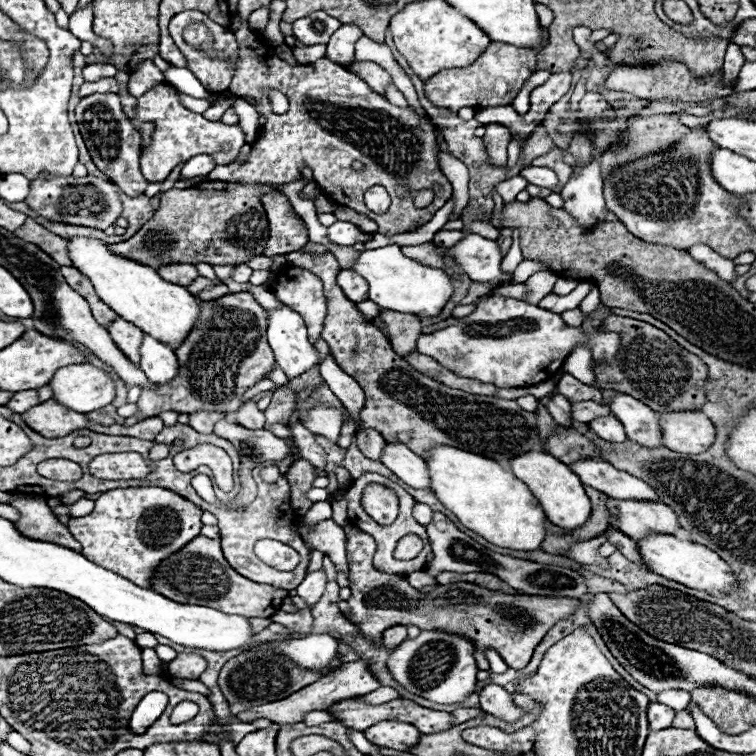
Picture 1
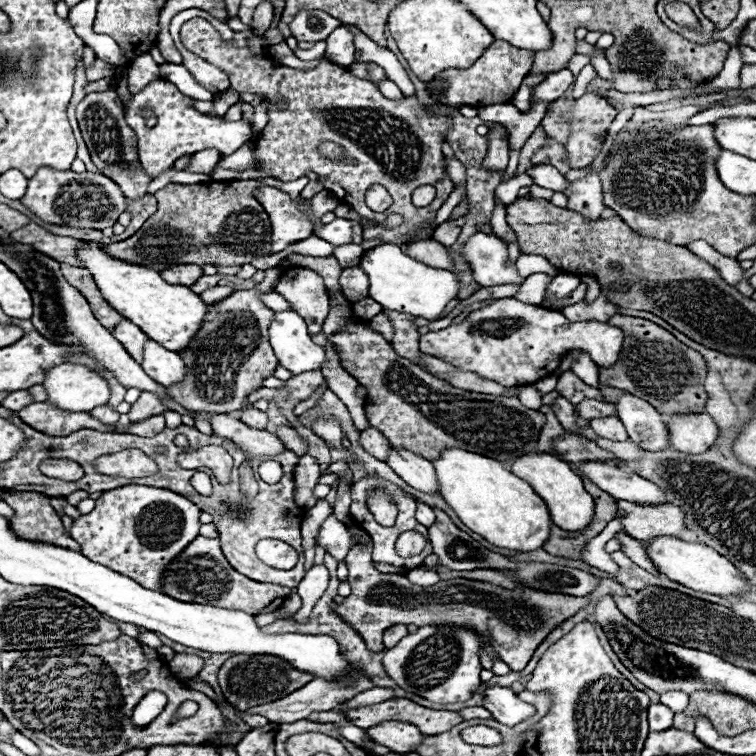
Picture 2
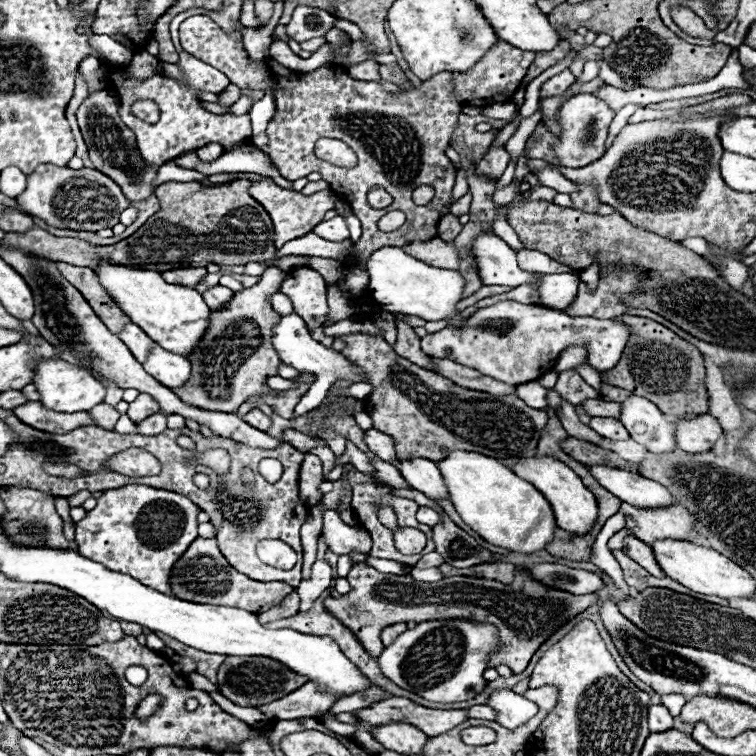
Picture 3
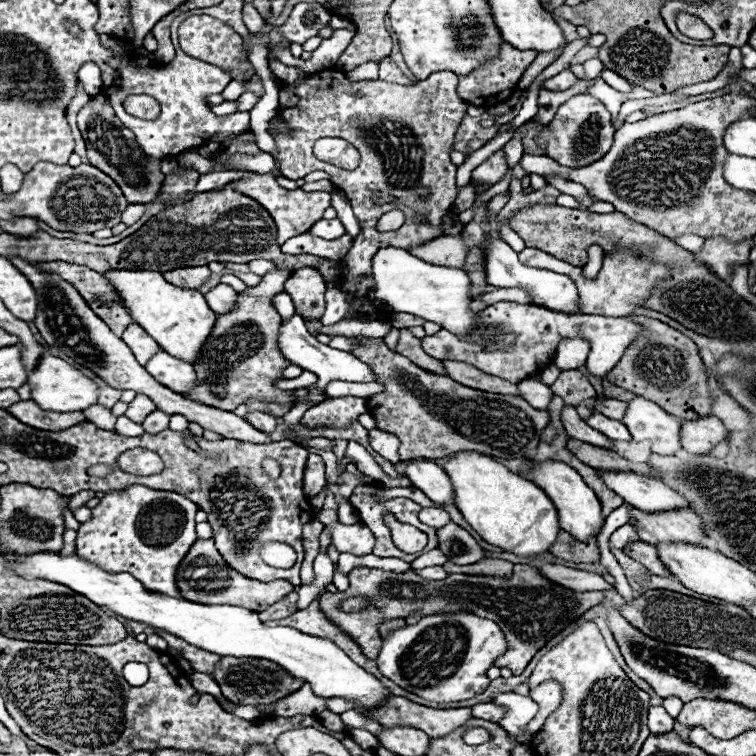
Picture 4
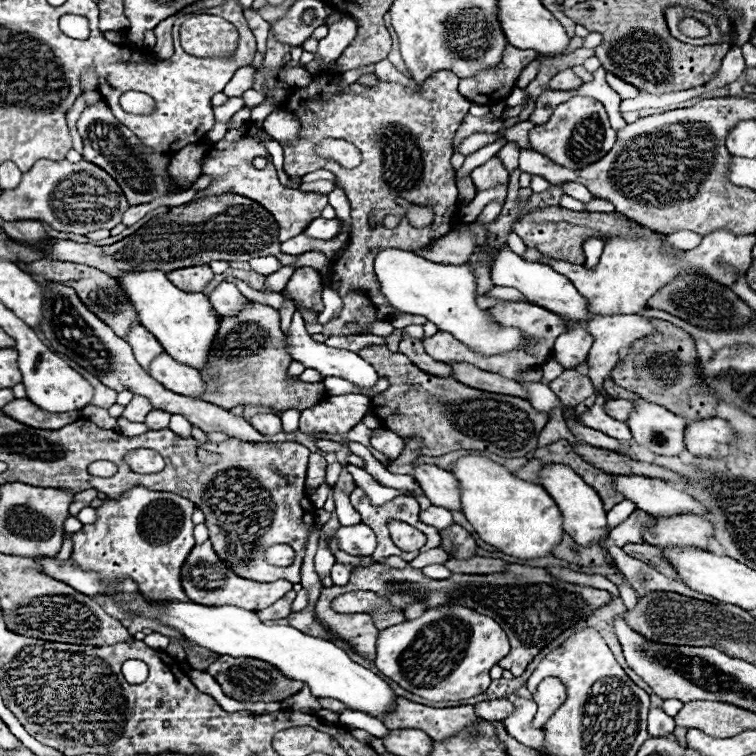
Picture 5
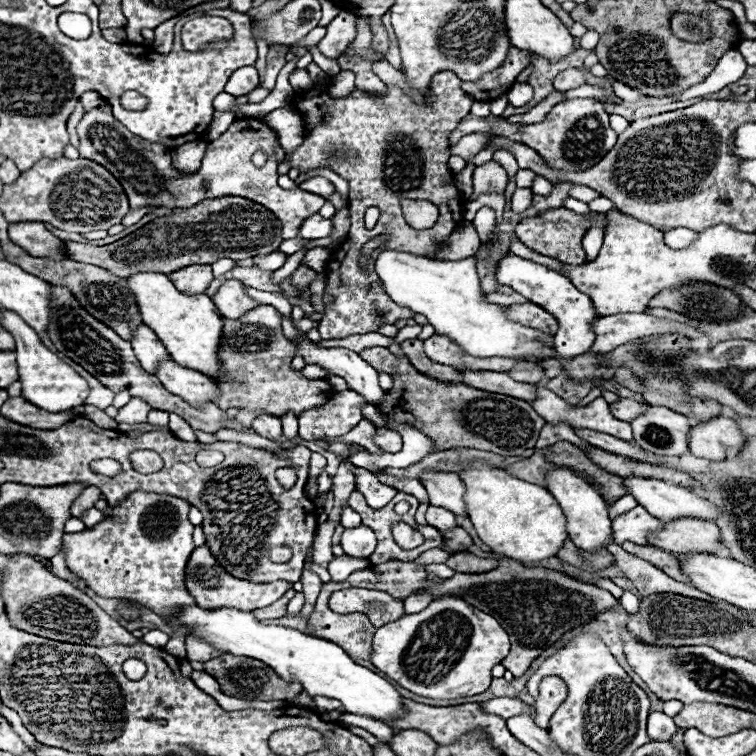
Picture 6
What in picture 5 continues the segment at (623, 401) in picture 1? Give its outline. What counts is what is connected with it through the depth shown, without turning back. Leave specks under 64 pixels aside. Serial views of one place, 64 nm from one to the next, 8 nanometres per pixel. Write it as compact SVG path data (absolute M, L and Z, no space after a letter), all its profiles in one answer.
M642 398L634 400L634 408L626 424L630 426L634 440L654 454L678 456L684 450L686 418L668 412L658 404Z

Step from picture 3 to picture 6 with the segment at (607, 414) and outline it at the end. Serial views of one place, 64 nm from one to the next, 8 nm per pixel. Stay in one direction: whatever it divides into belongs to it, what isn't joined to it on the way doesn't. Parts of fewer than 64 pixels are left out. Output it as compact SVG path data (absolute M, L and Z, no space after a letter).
M622 398L622 400L610 404L612 416L616 416L618 420L626 420L626 422L630 422L632 418L636 418L636 416L638 416L640 412L644 412L646 408L648 408L648 404L640 404L640 402L630 400L630 398Z

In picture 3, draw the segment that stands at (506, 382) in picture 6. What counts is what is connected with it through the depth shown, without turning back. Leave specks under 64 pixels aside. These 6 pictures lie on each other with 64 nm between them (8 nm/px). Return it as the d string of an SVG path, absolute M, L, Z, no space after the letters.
M432 358L432 364L436 364L436 372L448 380L452 380L454 384L462 386L462 388L468 388L468 390L480 390L480 392L488 392L488 394L496 394L496 396L502 396L502 394L514 394L516 392L516 386L508 386L508 384L502 384L494 378L488 378L484 374L480 374L478 370L472 370L472 368L466 368L462 364L456 364L448 358Z

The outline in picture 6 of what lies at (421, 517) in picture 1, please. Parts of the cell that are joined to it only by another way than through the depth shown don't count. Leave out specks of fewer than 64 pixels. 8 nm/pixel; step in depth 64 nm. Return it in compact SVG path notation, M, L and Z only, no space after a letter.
M430 506L428 512L426 512L426 522L434 528L438 528L440 532L444 530L450 530L456 526L456 518L452 512L448 512L446 508L440 508L440 506Z

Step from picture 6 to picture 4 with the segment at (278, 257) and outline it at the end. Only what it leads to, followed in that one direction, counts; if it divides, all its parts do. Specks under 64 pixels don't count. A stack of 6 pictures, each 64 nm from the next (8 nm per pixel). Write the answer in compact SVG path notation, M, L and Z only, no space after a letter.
M252 260L248 262L248 266L250 266L250 272L256 272L256 276L264 276L266 272L276 268L272 260Z

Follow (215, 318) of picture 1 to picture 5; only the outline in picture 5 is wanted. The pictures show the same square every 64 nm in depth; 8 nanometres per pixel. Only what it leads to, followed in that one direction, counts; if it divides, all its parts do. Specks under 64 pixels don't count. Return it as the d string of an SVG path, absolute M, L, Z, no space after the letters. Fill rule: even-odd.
M282 266L280 270L268 274L266 276L266 290L264 292L282 292L286 282L290 280L292 272L294 272L294 266ZM248 302L238 316L220 318L220 328L214 336L208 364L200 370L202 380L206 382L206 390L200 400L216 404L220 408L236 408L236 406L270 406L274 410L288 408L312 408L312 404L320 404L326 398L326 390L322 382L302 384L296 378L286 374L292 358L284 346L284 334L280 330L280 314L272 306ZM134 396L132 402L126 406L126 410L124 410L122 416L128 418L130 422L144 423L144 418L146 418L146 414L148 414L150 410L154 410L154 408L152 408L152 404L150 404L148 398L144 398L144 396Z

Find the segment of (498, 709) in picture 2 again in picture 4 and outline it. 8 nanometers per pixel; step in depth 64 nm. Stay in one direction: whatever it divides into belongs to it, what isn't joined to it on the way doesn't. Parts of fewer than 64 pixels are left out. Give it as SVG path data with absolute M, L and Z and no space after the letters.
M504 692L498 694L494 700L494 704L500 704L504 708L508 708L508 712L504 714L504 720L500 720L498 724L512 736L522 736L524 734L524 726L534 718L534 714L538 712L538 704L534 700L530 700L528 696L520 696L514 692Z

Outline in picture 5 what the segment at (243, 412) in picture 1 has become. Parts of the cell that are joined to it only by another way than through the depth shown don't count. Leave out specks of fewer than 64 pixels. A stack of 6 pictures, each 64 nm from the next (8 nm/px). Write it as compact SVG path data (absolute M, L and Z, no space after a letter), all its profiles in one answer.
M256 414L256 416L250 418L250 424L258 432L264 432L264 434L276 434L276 432L282 430L280 416L276 416L276 414Z

